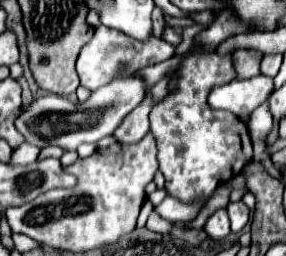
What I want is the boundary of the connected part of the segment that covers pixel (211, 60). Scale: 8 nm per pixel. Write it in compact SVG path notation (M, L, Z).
M196 53L184 59L178 71L178 87L152 109L150 129L158 143L158 163L162 175L166 177L168 195L188 203L192 199L212 195L220 183L236 177L252 159L252 141L248 127L236 115L228 111L214 111L206 103L212 87L234 79L230 55L218 57L216 53Z

